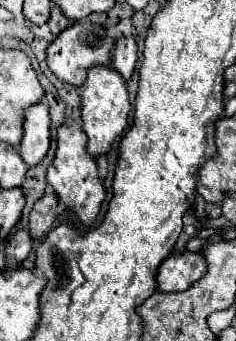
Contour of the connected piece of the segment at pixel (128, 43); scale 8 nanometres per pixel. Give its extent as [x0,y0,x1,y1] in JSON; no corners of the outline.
[113,37,137,81]

